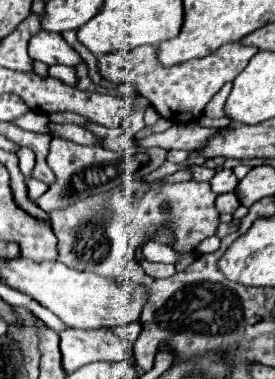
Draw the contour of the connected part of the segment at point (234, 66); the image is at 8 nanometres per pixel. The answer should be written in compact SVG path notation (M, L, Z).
M240 42L234 44L224 44L216 52L198 58L198 60L188 60L182 64L174 64L170 68L162 66L156 58L156 48L154 46L140 46L130 52L112 52L104 54L98 58L98 66L104 78L108 78L114 84L122 82L132 82L136 84L136 90L150 100L152 108L172 124L186 124L186 122L196 122L202 116L204 106L210 102L210 98L226 84L232 82L250 62L250 58L258 50L252 46L244 46Z

